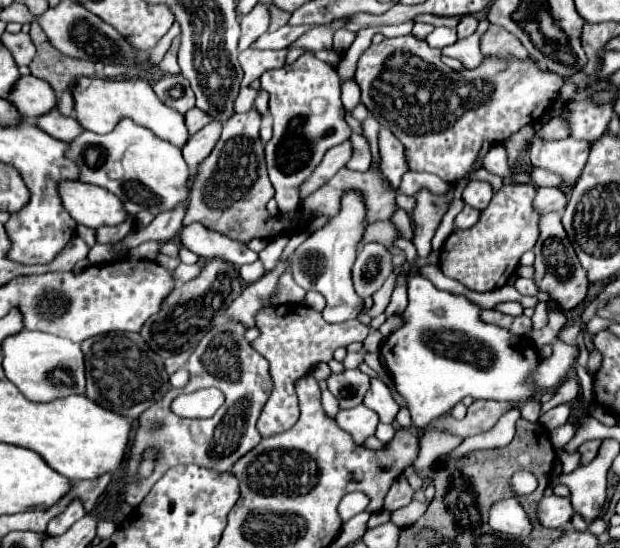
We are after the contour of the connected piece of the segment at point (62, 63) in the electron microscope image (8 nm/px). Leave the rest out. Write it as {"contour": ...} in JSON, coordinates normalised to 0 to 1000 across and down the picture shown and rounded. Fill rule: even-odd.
{"contour":[[[50,44],[47,66],[60,88],[60,99],[53,113],[47,117],[47,128],[56,142],[79,150],[92,172],[105,168],[121,139],[150,139],[153,135],[150,113],[115,106],[89,91],[60,44]]]}

